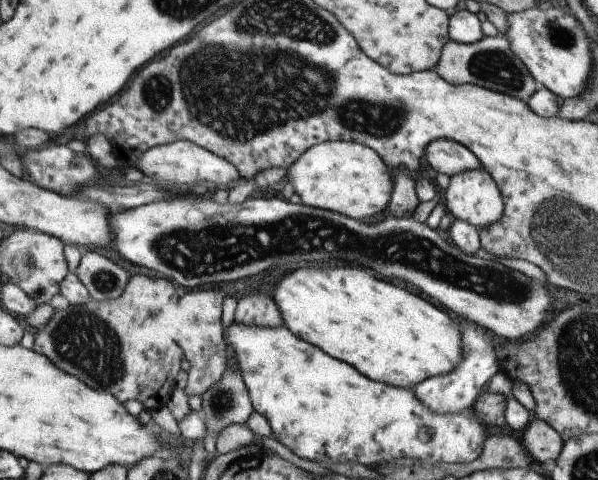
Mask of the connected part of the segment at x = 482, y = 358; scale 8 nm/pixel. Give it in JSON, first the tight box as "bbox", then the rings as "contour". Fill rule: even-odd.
{"bbox":[413,318,499,414],"contour":[[[462,318],[460,320],[457,325],[462,333],[462,360],[449,374],[425,379],[413,387],[413,397],[432,414],[458,414],[462,409],[471,408],[477,394],[485,388],[494,373],[499,371],[499,362],[494,354],[496,337],[476,324]]]}

